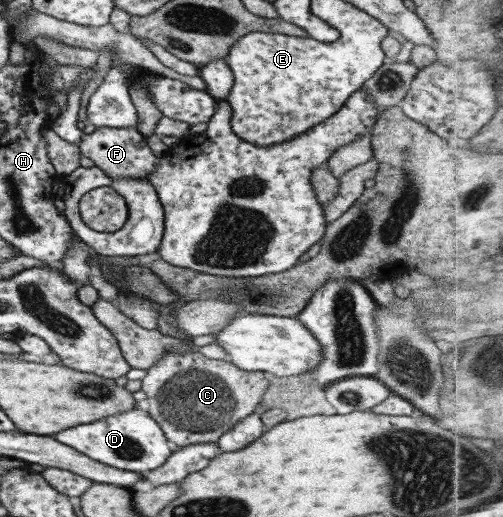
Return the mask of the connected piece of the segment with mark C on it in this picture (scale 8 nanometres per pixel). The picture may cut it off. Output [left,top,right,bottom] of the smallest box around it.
[140,346,269,448]

